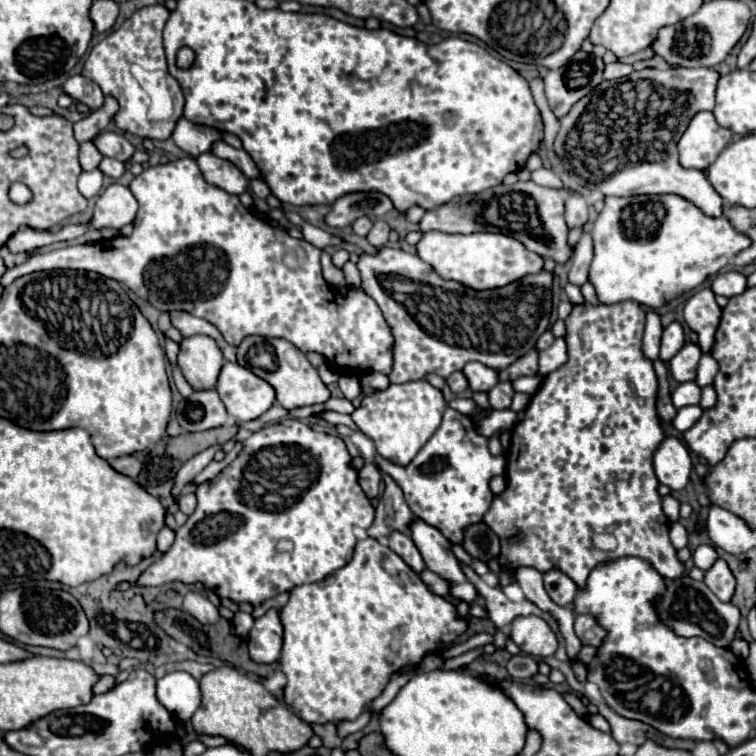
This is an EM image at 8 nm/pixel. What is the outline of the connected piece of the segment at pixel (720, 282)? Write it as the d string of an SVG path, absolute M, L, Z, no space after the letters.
M730 271L730 273L720 273L714 277L712 283L712 291L716 295L724 295L724 297L736 297L742 295L746 291L746 277L742 273Z

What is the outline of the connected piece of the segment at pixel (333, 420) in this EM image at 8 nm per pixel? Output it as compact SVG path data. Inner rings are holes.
M328 411L328 413L318 413L318 417L322 417L324 421L328 421L330 425L348 425L348 427L352 427L354 431L358 431L358 427L354 425L354 421L352 421L350 415L340 415L340 413Z

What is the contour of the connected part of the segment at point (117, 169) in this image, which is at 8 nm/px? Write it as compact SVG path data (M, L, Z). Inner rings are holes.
M104 157L102 163L100 163L100 171L112 179L118 179L124 175L126 167L122 161L116 161L116 159L110 159L110 157Z

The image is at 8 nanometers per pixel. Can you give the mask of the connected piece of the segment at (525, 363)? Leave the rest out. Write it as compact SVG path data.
M532 349L524 357L520 357L516 363L512 363L504 371L500 371L498 377L500 377L500 381L514 381L514 379L518 379L522 375L532 377L536 373L538 373L538 351Z

